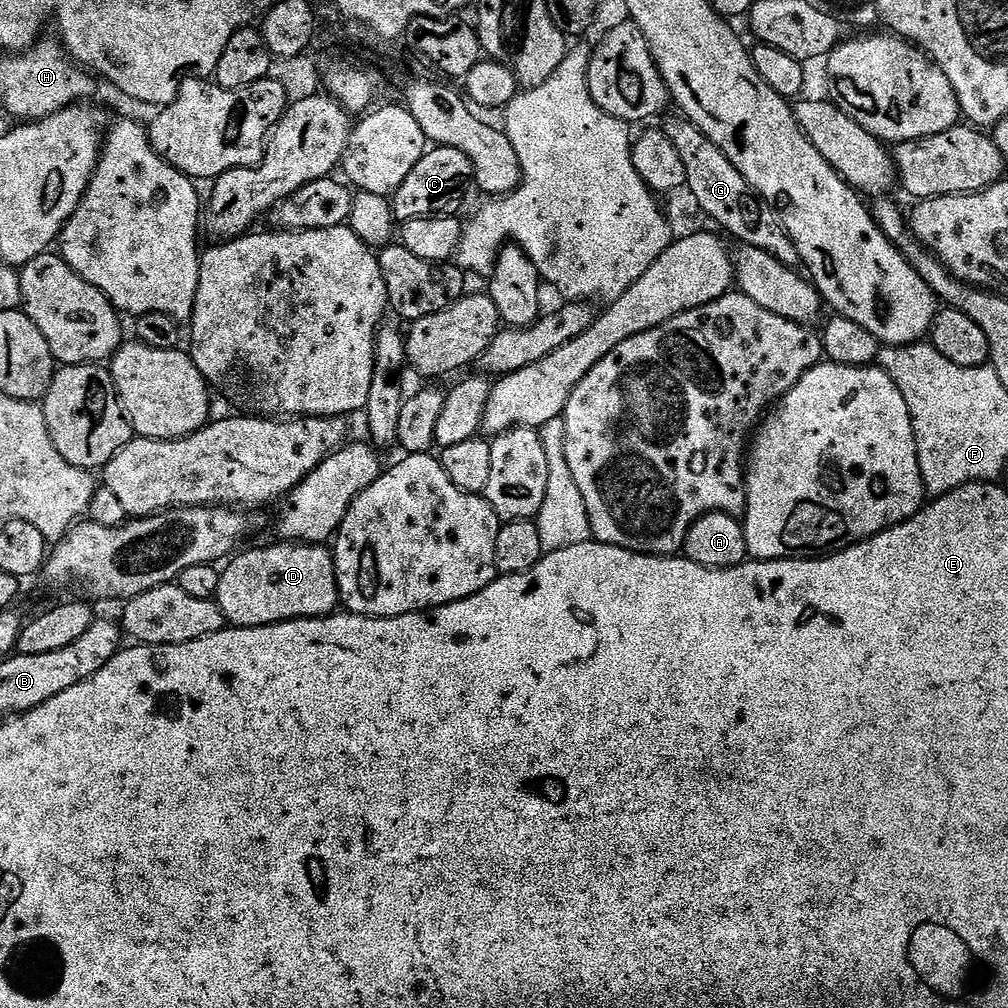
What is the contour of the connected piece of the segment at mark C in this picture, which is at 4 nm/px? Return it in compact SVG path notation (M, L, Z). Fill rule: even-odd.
M443 146L433 147L425 151L418 166L414 166L410 174L406 174L406 182L402 182L402 186L398 186L398 190L392 193L390 197L392 212L400 222L427 216L450 216L459 213L464 187L467 184L471 185L473 180L472 163L470 158L466 158L466 154L462 154L462 150Z

